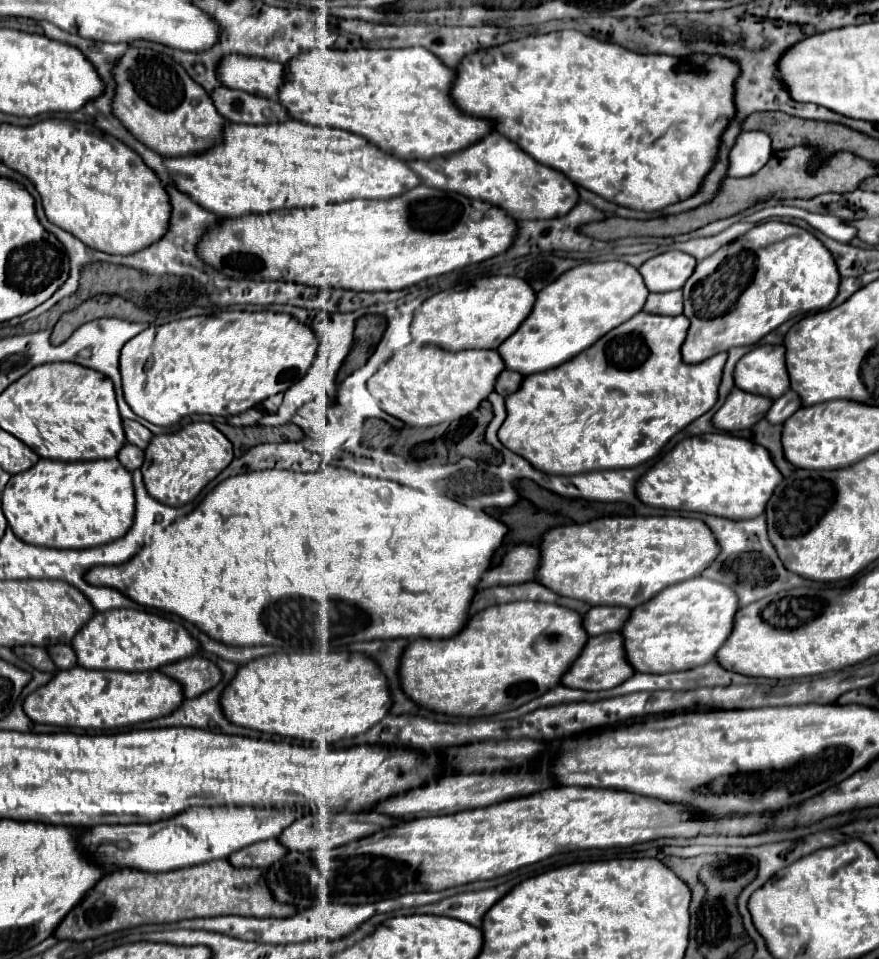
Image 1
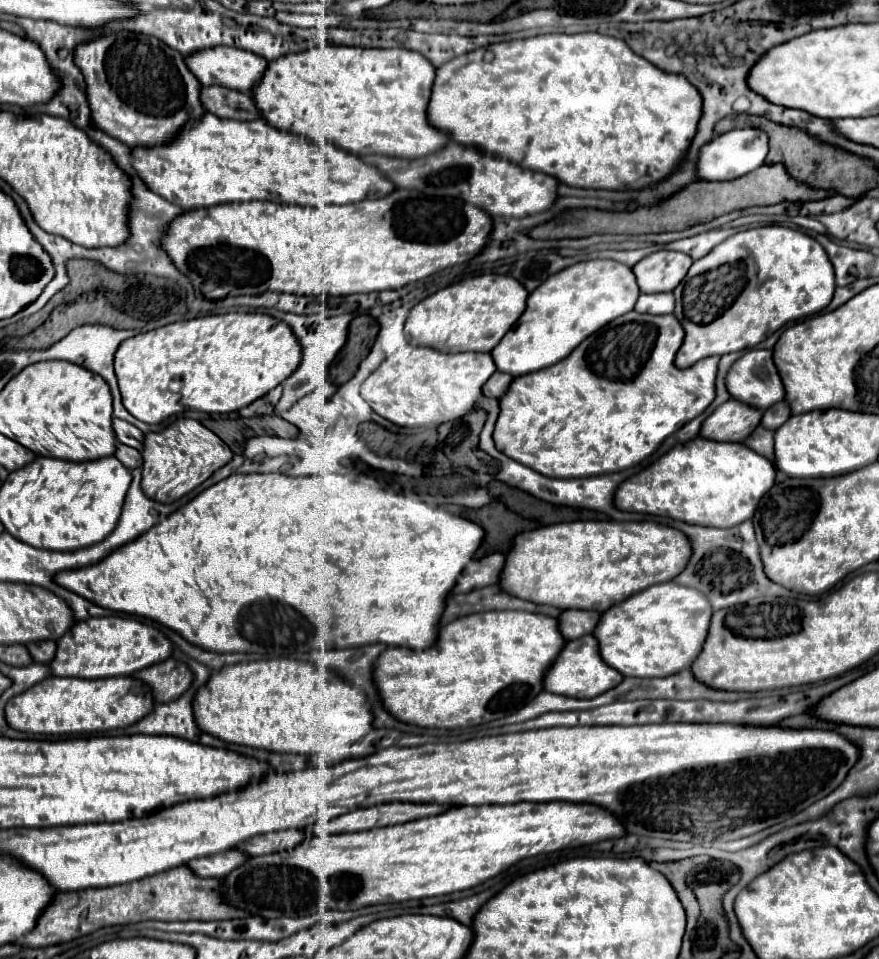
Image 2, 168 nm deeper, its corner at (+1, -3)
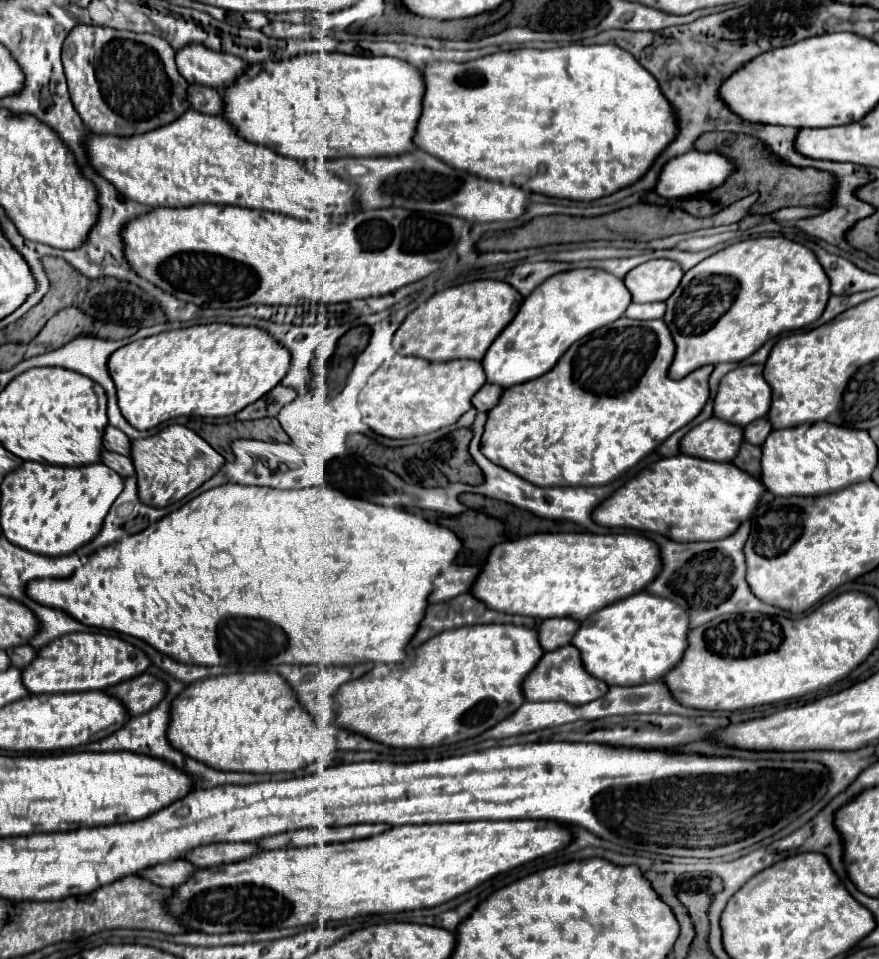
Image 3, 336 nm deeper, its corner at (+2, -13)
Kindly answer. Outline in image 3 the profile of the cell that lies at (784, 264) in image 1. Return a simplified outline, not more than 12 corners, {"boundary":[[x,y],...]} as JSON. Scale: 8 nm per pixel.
{"boundary":[[749,238],[687,270],[669,376],[741,362],[815,324],[815,254]]}

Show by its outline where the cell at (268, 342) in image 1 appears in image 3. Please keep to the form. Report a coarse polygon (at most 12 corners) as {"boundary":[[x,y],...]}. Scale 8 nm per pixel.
{"boundary":[[255,326],[135,340],[109,374],[131,426],[231,416],[291,354]]}

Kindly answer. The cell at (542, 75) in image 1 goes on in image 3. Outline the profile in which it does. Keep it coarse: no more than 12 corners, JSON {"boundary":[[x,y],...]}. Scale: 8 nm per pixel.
{"boundary":[[615,44],[425,66],[417,148],[591,202],[679,130]]}

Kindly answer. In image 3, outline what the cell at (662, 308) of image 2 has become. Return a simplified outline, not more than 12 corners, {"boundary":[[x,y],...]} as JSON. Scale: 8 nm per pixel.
{"boundary":[[665,302],[631,304],[627,318],[657,320],[665,314]]}

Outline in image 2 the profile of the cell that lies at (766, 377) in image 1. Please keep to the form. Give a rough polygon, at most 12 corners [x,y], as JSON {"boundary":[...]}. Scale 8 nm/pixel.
{"boundary":[[748,350],[726,376],[734,400],[770,408],[784,386],[770,350]]}

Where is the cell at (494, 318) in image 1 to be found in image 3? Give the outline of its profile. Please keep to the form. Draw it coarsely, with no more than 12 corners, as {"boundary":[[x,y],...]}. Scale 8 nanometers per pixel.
{"boundary":[[453,286],[395,332],[403,356],[481,362],[523,296]]}

